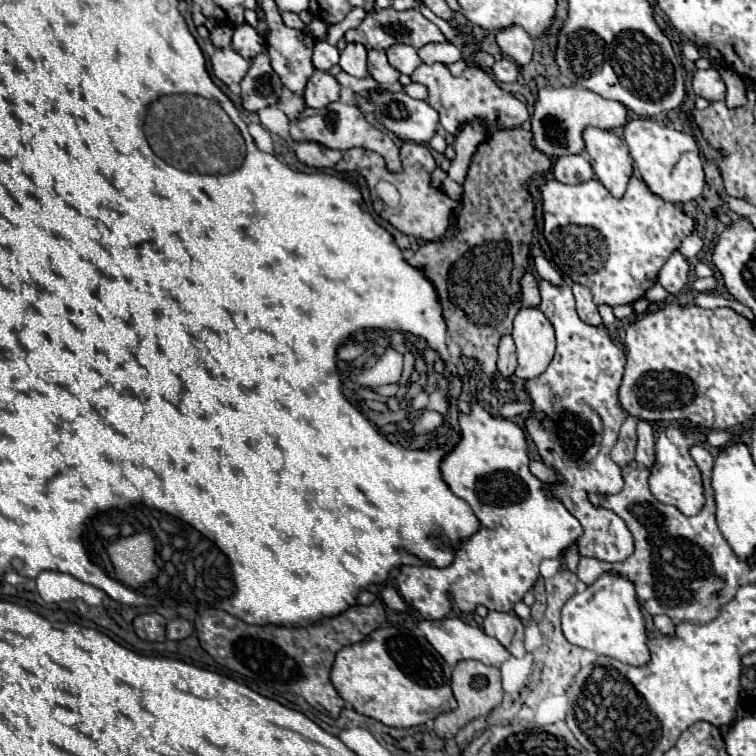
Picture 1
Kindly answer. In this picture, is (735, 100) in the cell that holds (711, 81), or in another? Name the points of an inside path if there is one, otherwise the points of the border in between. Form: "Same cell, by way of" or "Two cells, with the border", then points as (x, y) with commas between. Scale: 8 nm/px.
Two cells, with the border (716, 65), (717, 70), (721, 73), (722, 79), (726, 84), (727, 91), (725, 102)

